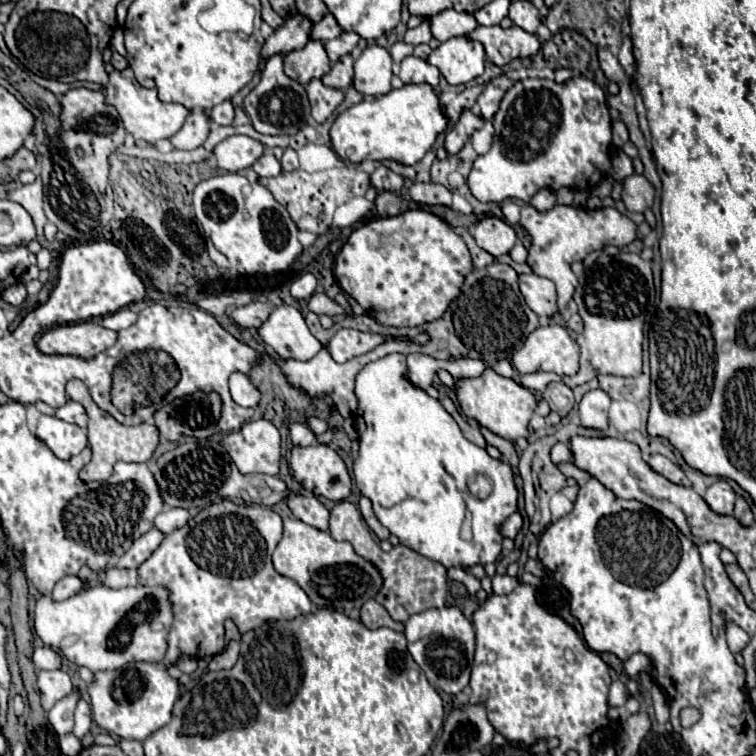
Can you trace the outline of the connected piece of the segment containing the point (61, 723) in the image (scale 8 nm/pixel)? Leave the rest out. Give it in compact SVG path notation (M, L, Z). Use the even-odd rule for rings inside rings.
M78 694L66 696L56 702L56 706L48 712L48 722L58 736L70 734L74 730L74 708L78 702Z

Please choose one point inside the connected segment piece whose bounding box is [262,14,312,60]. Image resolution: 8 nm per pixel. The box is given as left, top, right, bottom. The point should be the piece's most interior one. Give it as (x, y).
(293, 34)

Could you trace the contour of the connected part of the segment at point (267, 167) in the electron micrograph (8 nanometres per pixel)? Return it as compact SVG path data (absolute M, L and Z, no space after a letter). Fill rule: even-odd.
M266 152L262 158L258 158L252 168L260 178L262 176L278 176L280 174L280 162L274 158L272 152Z

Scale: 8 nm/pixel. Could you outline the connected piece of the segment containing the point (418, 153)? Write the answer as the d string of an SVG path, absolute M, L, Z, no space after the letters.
M408 84L398 90L390 90L384 96L364 98L360 104L354 104L342 114L338 114L330 130L330 142L338 158L354 162L354 164L360 164L364 160L396 160L402 164L416 164L432 148L436 136L446 130L446 124L448 120L442 114L436 90L428 84L420 84L420 86Z

